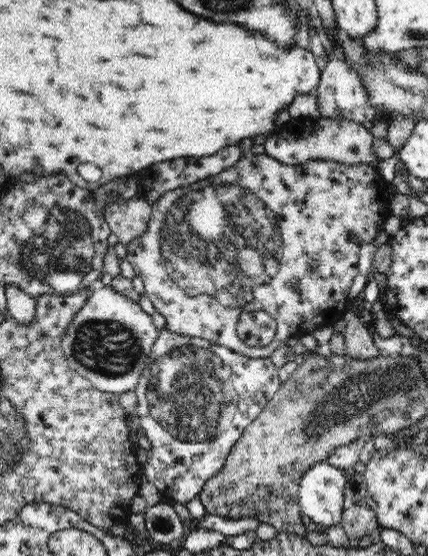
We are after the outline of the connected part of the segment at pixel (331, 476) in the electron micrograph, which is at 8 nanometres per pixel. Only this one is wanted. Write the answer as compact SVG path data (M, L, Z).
M327 461L307 468L298 486L298 503L303 516L311 519L320 530L340 525L343 515L343 490L347 473Z

